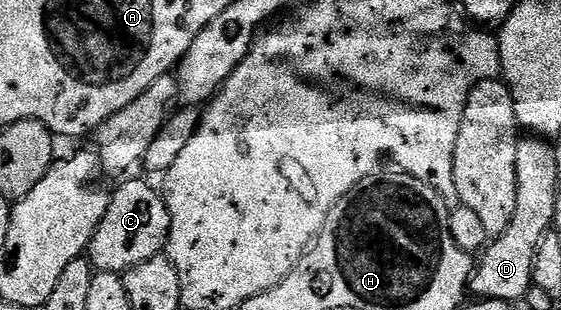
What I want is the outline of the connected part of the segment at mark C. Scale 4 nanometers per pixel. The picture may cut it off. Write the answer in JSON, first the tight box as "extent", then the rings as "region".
{"extent":[88,178,170,273],"region":[[[126,178],[118,189],[113,189],[108,214],[96,230],[88,249],[90,267],[95,272],[126,273],[129,268],[148,262],[148,258],[161,256],[170,243],[170,211],[165,195],[142,180]]]}

